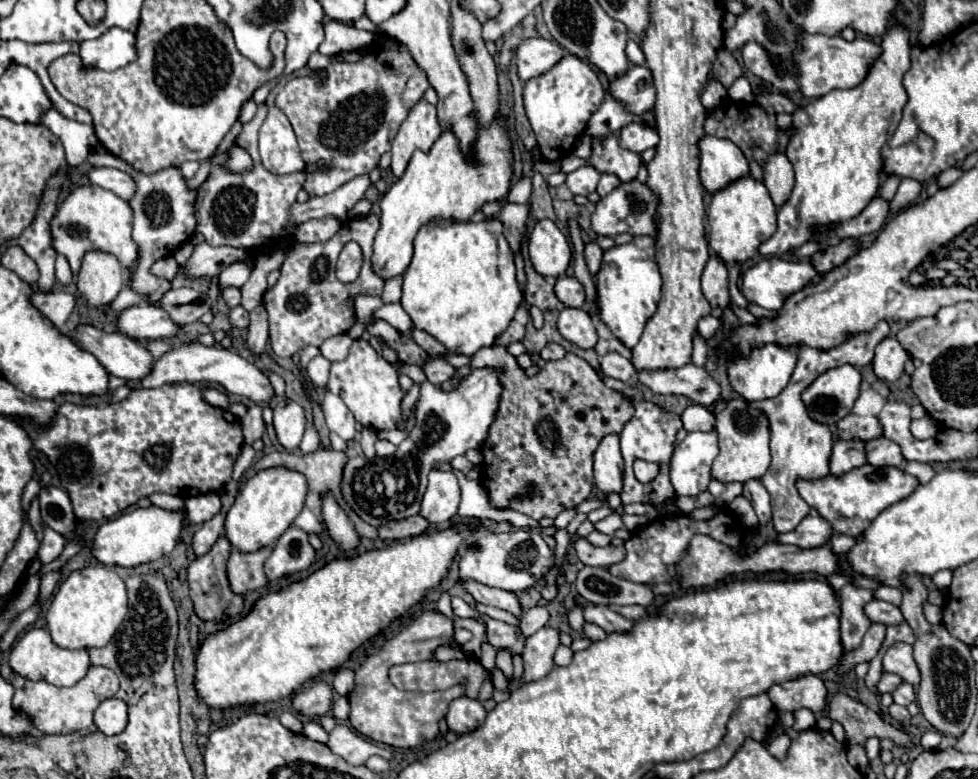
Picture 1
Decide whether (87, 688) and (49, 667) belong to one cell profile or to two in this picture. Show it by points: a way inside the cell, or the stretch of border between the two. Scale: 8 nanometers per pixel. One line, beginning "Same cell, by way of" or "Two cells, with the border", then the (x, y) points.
Two cells, with the border (15, 674), (29, 678), (29, 680), (49, 682), (49, 684), (54, 684), (58, 687), (71, 687), (87, 675), (92, 665)

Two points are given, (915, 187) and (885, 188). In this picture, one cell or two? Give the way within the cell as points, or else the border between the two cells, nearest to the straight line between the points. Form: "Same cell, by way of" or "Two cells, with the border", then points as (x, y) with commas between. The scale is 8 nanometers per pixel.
Two cells, with the border (888, 202), (891, 202), (891, 200), (893, 200), (893, 198), (895, 197), (895, 194), (899, 189), (901, 179)

